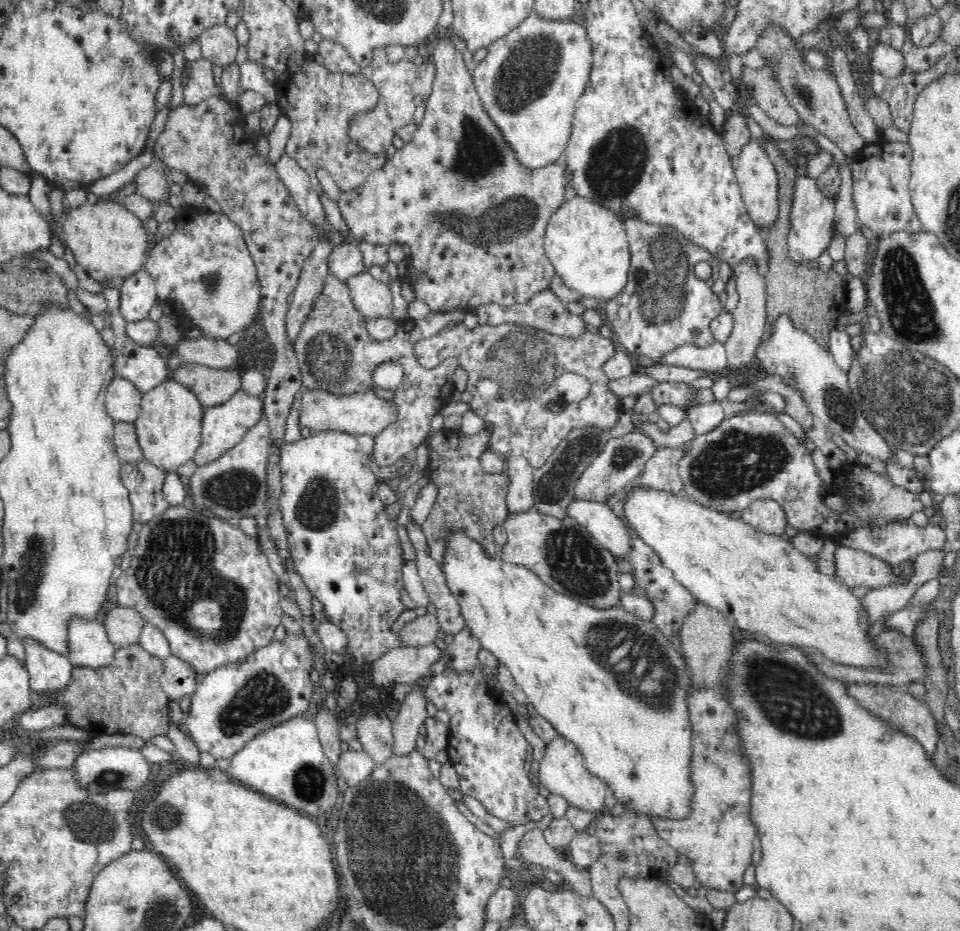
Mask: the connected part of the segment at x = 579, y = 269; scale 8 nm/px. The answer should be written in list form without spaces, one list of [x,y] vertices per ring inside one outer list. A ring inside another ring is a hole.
[[[570,193],[567,200],[550,216],[546,224],[543,249],[563,283],[574,288],[583,296],[592,297],[604,303],[626,284],[630,253],[622,220],[618,211],[602,206],[590,197]]]

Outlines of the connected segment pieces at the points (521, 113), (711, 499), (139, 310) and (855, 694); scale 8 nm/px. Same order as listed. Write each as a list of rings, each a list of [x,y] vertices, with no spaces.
[[[533,9],[514,30],[487,48],[485,58],[471,68],[471,75],[486,112],[513,143],[521,161],[529,166],[542,166],[562,156],[570,136],[575,104],[589,85],[593,66],[593,46],[585,23],[580,24],[573,16],[551,18]]]
[[[759,410],[725,418],[712,432],[697,435],[688,447],[688,456],[679,464],[683,488],[688,492],[690,499],[704,506],[723,513],[742,512],[756,499],[772,498],[784,507],[790,525],[802,531],[826,529],[832,538],[842,536],[842,531],[838,531],[842,523],[845,523],[846,531],[852,528],[852,524],[860,525],[860,521],[856,521],[856,515],[846,513],[840,516],[822,503],[819,489],[823,487],[823,482],[818,477],[811,454],[774,415]]]
[[[144,269],[124,278],[118,288],[118,310],[125,322],[147,319],[157,300],[154,281]]]
[[[865,682],[847,684],[845,694],[848,698],[854,699],[854,704],[858,705],[858,708],[871,716],[873,720],[881,722],[882,726],[887,726],[887,729],[891,730],[892,733],[914,739],[922,747],[922,753],[926,757],[932,756],[932,752],[936,748],[938,732],[930,709],[921,699],[916,699],[910,694],[902,692],[900,688]]]

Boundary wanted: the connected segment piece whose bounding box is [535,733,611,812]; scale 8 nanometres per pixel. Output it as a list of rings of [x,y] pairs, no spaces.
[[[558,733],[546,744],[544,756],[535,774],[550,793],[564,796],[571,805],[584,810],[604,812],[605,798],[611,793],[610,784],[585,765],[584,755],[569,738]]]

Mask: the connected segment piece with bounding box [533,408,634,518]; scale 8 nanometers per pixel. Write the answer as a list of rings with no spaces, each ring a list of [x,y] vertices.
[[[621,408],[612,426],[602,428],[595,424],[586,426],[574,426],[566,432],[566,436],[554,446],[555,450],[547,457],[542,465],[533,472],[533,503],[535,507],[544,514],[553,514],[558,518],[566,516],[569,506],[576,500],[575,486],[582,472],[602,454],[608,440],[628,434],[634,423],[634,413],[628,409]]]

